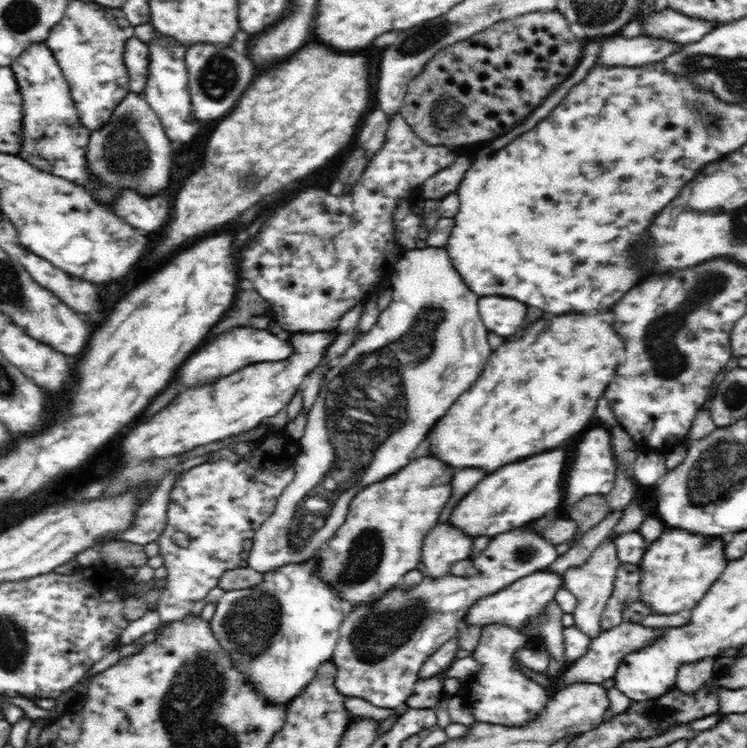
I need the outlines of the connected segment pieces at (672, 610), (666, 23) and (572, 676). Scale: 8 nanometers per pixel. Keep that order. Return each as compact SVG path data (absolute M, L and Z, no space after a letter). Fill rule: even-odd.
M668 530L654 542L649 543L643 559L639 562L640 600L654 614L676 614L682 610L692 611L694 606L712 584L725 572L727 560L723 554L724 542L727 537L704 538L696 534L676 534L676 530ZM694 536L694 538L692 538Z
M665 8L648 14L643 22L642 35L663 38L664 41L675 42L676 45L689 45L698 42L712 29L712 22L700 21L699 18L688 17Z
M624 620L622 624L610 628L610 630L604 630L597 638L592 639L590 642L590 648L588 652L578 658L574 662L564 666L562 671L554 681L551 681L552 690L558 692L566 688L566 686L576 685L576 682L589 682L589 684L600 684L608 678L613 678L613 674L617 669L617 666L621 662L621 658L624 655L636 651L640 648L648 646L649 643L656 642L656 639L664 638L667 627L651 628L644 627L641 624L634 624Z

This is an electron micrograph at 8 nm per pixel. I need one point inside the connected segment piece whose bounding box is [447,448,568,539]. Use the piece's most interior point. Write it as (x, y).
(525, 491)

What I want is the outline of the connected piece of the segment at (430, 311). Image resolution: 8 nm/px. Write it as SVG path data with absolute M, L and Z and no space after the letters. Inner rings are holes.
M425 247L423 249L404 251L403 256L394 265L394 272L390 278L390 282L390 286L393 288L392 300L387 308L379 314L376 326L356 339L352 343L352 346L342 356L339 356L338 364L330 367L322 379L319 395L316 397L314 404L309 408L309 413L307 414L304 435L297 440L298 457L296 457L294 462L294 465L296 465L295 478L284 488L283 494L280 494L279 502L276 504L272 516L260 525L260 528L256 530L255 535L248 543L249 567L257 572L266 574L276 571L276 568L286 566L286 564L298 564L316 558L318 550L342 526L355 494L360 492L364 487L374 484L374 482L380 482L380 480L396 474L396 472L402 470L409 463L408 454L418 448L418 444L424 440L424 434L428 434L430 426L434 426L446 414L446 410L456 402L456 398L460 394L464 394L476 382L474 378L478 378L482 374L482 370L484 370L490 354L493 353L488 339L486 339L488 329L486 329L480 318L478 308L479 298L472 298L472 294L468 294L468 290L464 290L464 281L457 274L457 270L453 268L452 261L445 247ZM376 398L392 398L392 406L388 408L388 404L378 404Z

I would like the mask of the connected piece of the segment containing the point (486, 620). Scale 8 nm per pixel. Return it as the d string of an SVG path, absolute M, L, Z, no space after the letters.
M540 570L534 572L520 580L516 580L514 584L510 584L508 588L500 590L490 596L480 598L476 604L472 604L472 608L468 610L468 614L463 618L461 626L474 625L478 627L488 626L488 624L505 624L512 628L520 628L526 626L528 620L534 620L536 616L540 616L548 605L555 598L555 594L564 588L564 576L554 574L550 571Z

